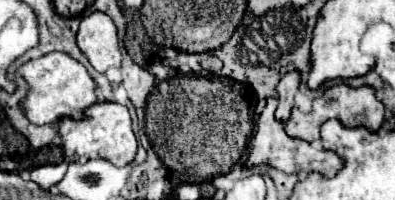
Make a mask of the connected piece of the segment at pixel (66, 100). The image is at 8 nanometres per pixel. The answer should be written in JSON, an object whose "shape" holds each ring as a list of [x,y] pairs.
{"shape":[[[52,52],[38,60],[30,60],[22,64],[16,74],[20,74],[30,86],[30,94],[26,94],[26,98],[22,100],[22,112],[26,114],[26,118],[30,118],[30,122],[34,122],[34,126],[58,122],[64,116],[80,120],[84,116],[84,108],[96,104],[94,80],[86,72],[86,68],[68,54]]]}

